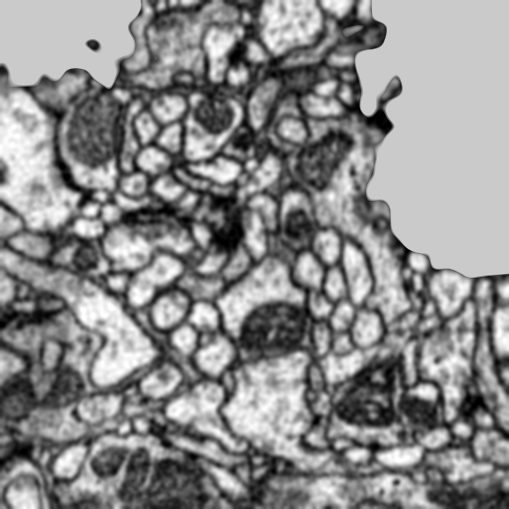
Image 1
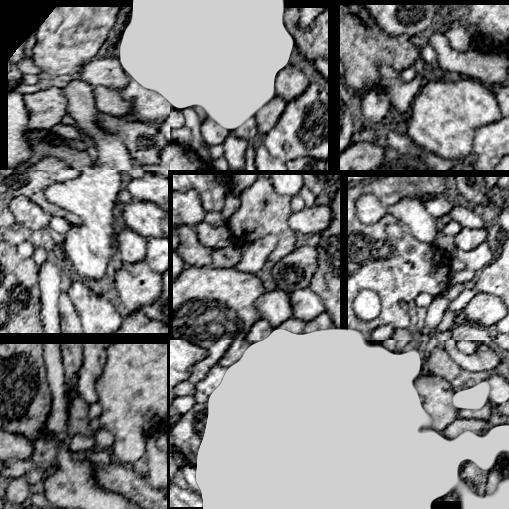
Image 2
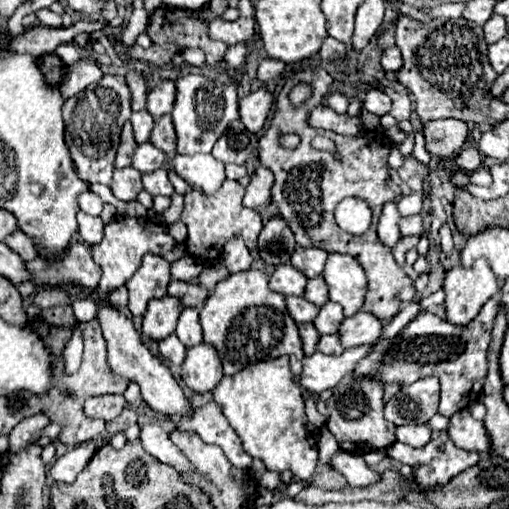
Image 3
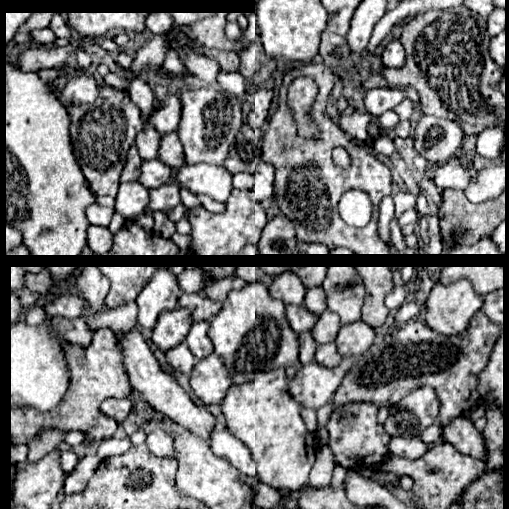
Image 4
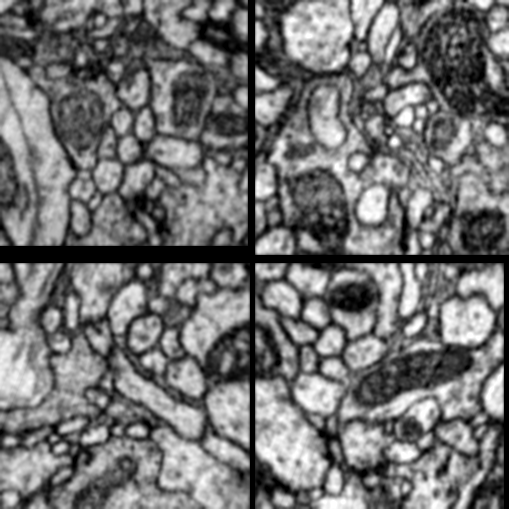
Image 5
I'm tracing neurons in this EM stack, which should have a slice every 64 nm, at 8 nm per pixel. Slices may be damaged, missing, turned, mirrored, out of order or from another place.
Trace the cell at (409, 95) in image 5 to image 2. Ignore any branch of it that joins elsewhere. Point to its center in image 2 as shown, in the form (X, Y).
(469, 239)

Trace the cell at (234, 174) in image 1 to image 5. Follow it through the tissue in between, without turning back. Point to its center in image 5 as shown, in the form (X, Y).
(169, 153)

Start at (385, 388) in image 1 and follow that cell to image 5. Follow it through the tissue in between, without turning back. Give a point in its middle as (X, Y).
(362, 445)

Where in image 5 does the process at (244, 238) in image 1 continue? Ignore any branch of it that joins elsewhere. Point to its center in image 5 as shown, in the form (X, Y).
(229, 274)

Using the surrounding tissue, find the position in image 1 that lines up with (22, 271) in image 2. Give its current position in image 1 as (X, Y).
(127, 443)

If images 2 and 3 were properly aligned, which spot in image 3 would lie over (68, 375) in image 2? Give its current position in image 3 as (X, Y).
(214, 469)

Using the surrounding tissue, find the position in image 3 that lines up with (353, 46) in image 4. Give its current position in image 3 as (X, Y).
(354, 49)

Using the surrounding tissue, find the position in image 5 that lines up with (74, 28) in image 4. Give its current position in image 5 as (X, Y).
(52, 20)

